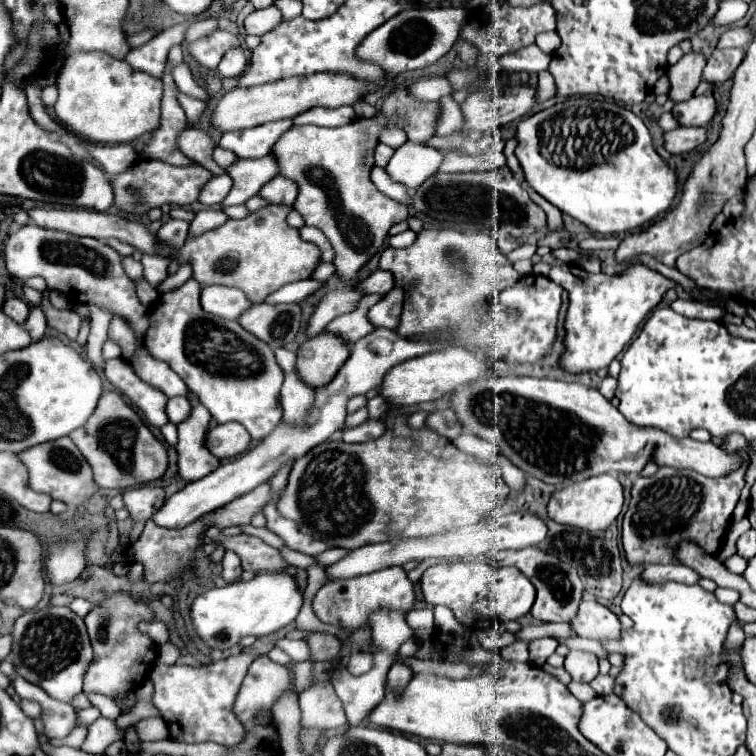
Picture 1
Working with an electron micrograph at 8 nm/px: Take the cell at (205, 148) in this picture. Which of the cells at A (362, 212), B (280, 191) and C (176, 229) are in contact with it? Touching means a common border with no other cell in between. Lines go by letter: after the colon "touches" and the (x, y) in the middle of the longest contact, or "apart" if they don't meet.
A: apart
B: apart
C: apart

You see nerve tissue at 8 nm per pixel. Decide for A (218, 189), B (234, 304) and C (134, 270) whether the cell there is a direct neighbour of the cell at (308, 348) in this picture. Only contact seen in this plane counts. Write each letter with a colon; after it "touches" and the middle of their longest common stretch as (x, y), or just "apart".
A: apart
B: apart
C: apart

